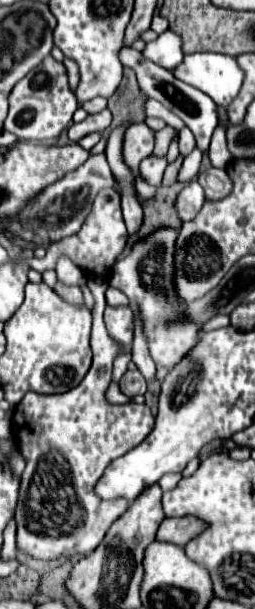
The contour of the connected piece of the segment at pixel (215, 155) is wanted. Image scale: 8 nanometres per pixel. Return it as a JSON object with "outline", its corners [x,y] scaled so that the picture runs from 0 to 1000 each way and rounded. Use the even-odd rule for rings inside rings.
{"outline":[[[855,205],[839,222],[831,222],[831,235],[824,235],[824,245],[816,245],[816,255],[824,255],[824,264],[839,274],[886,274],[894,264],[910,261],[894,245],[886,245],[886,225],[878,225],[878,212],[886,205]]]}

